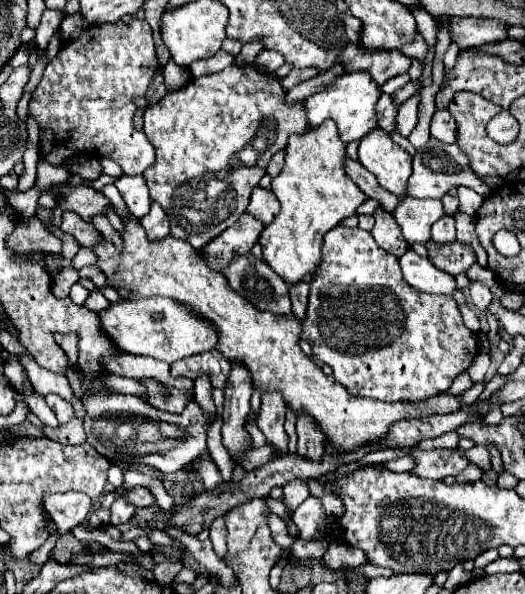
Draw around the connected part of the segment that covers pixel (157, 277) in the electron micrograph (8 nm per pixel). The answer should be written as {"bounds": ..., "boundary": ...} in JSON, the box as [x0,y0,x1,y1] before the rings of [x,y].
{"bounds":[94,218,460,450],"boundary":[[[132,218],[124,226],[124,252],[116,252],[110,242],[102,242],[94,248],[98,256],[98,268],[104,270],[110,286],[118,290],[118,294],[126,300],[136,296],[168,296],[190,304],[196,312],[216,322],[218,328],[218,344],[226,358],[240,360],[252,374],[254,386],[264,392],[280,390],[284,394],[286,404],[294,408],[294,412],[306,412],[316,418],[316,422],[326,432],[326,438],[338,446],[340,450],[356,450],[376,438],[384,436],[388,426],[398,420],[410,418],[428,418],[432,414],[448,414],[460,408],[458,396],[442,394],[422,400],[418,404],[410,402],[376,402],[376,400],[360,400],[346,392],[334,378],[328,378],[298,346],[300,340],[300,322],[294,316],[274,316],[270,312],[260,312],[248,304],[238,292],[232,292],[228,280],[220,272],[206,268],[204,260],[196,250],[172,236],[166,236],[160,242],[148,242],[144,228],[136,218]]]}

